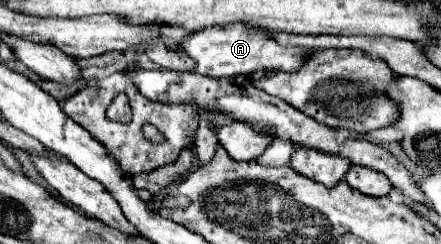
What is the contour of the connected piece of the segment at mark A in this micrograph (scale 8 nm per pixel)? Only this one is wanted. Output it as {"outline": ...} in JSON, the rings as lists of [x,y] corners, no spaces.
{"outline":[[[232,23],[224,27],[212,27],[202,29],[194,33],[192,37],[184,39],[182,45],[186,55],[190,55],[196,61],[194,73],[206,75],[206,77],[234,77],[234,75],[252,75],[256,69],[268,69],[268,71],[290,71],[294,73],[300,67],[300,61],[310,53],[308,49],[298,47],[284,47],[276,41],[276,37],[270,31],[256,29],[244,23]]]}

